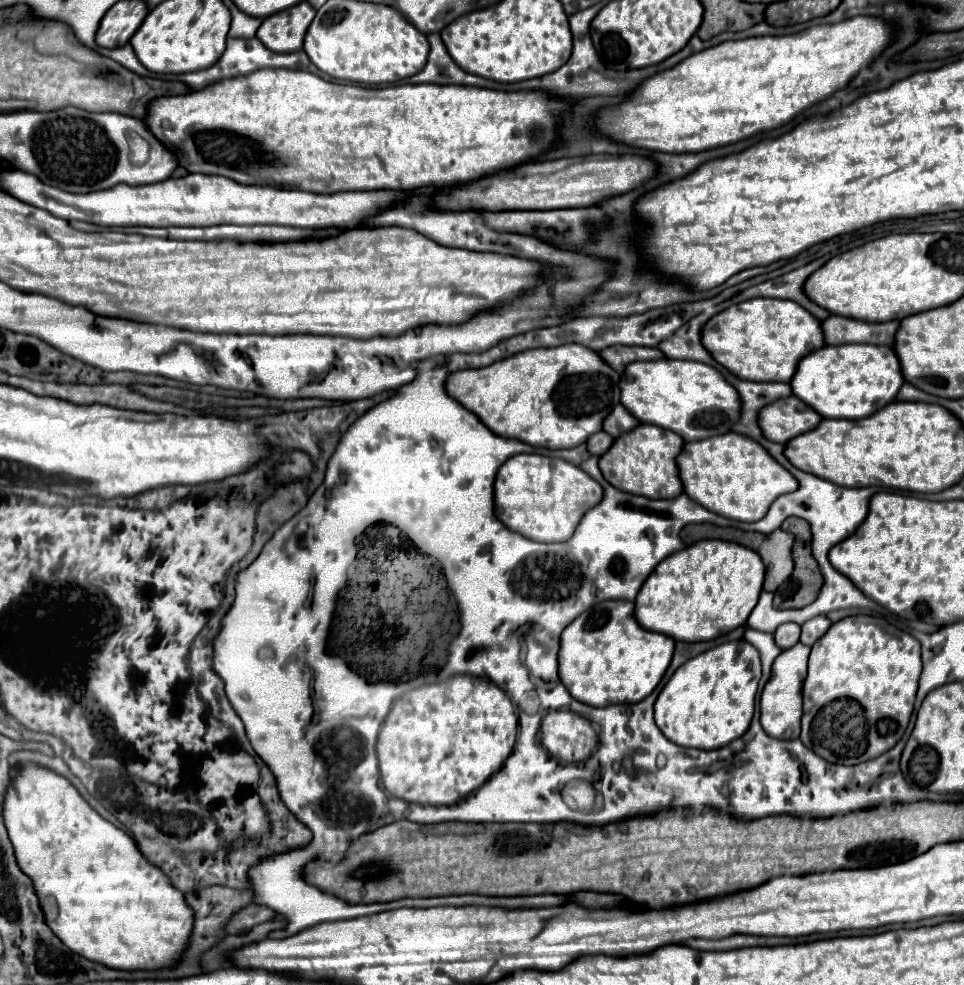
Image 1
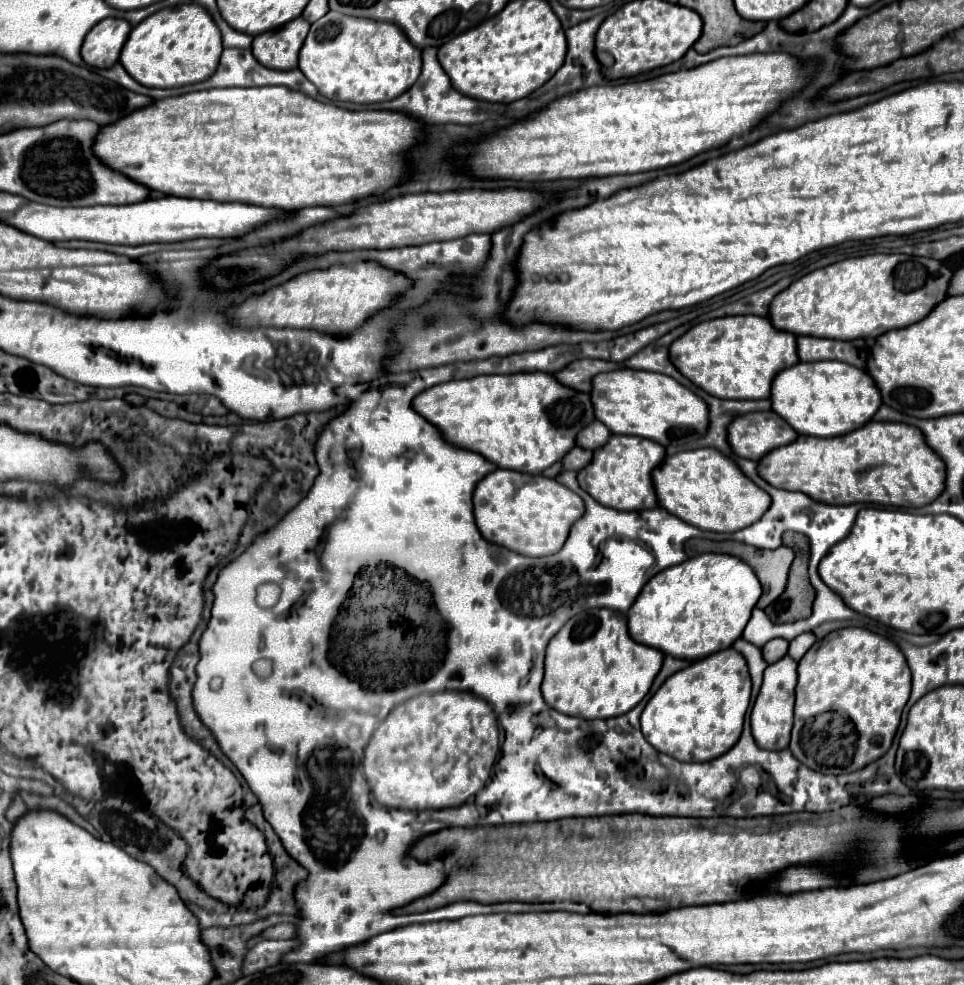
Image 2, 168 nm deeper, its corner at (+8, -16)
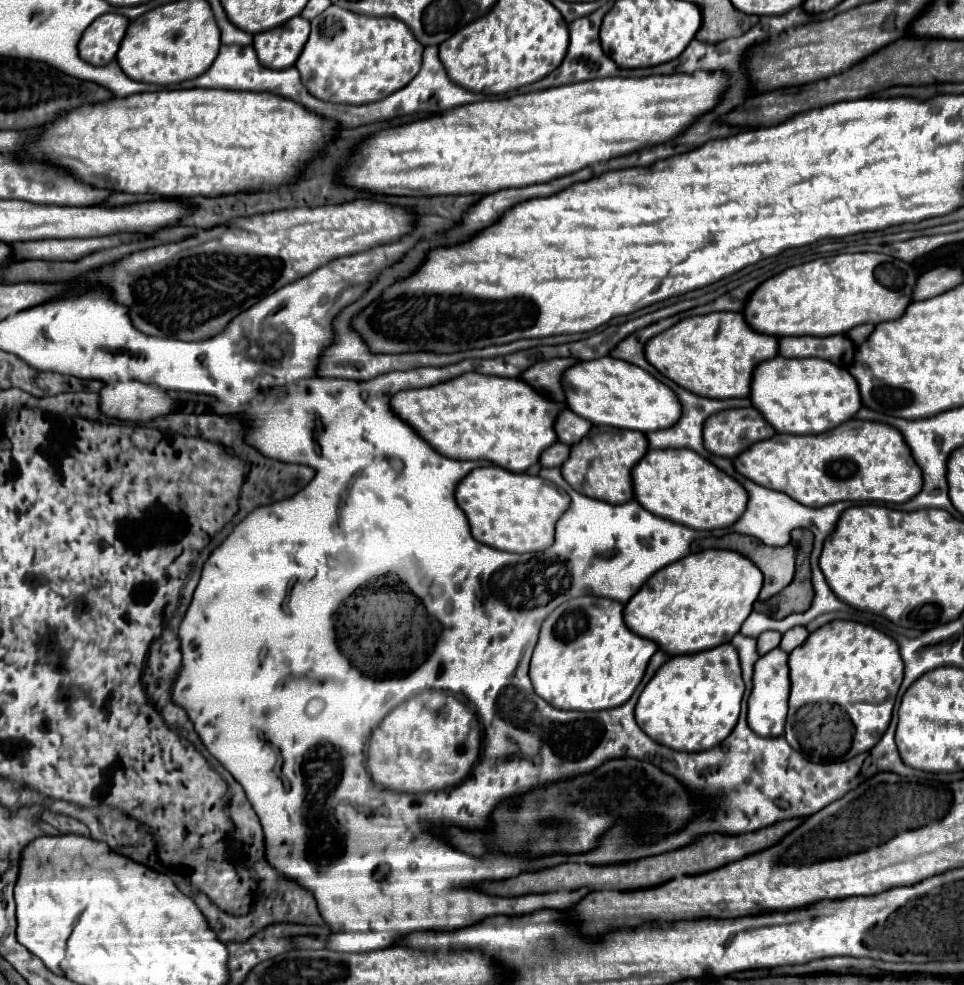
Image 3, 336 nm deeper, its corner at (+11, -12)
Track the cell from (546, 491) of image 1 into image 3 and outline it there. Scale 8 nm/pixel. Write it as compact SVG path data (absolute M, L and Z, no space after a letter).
M499 466L471 470L459 482L455 500L465 512L471 534L477 542L517 554L549 548L555 536L555 522L571 504L567 492L557 488L549 480L543 480L541 476L513 474Z

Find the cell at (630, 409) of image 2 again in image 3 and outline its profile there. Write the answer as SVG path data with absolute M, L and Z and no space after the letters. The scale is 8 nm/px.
M611 356L573 364L563 376L563 392L567 408L601 426L605 422L615 422L609 426L639 430L647 434L673 426L681 416L681 404L677 396L663 382L659 382L639 366L615 360Z

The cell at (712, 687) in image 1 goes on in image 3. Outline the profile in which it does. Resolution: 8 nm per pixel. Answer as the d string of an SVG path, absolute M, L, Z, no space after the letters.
M721 644L717 648L703 650L697 654L673 656L655 672L655 676L643 688L635 706L635 720L649 738L653 738L655 742L667 748L685 750L685 752L709 750L709 748L719 746L735 728L739 710L741 710L743 692L745 692L745 684L741 680L739 658L731 644Z

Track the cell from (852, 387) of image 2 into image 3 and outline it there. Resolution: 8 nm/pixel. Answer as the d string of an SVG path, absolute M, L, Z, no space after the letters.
M775 356L755 368L751 384L749 398L753 406L763 412L763 418L777 434L821 434L851 420L861 408L855 378L847 370L819 358L785 360L783 356Z

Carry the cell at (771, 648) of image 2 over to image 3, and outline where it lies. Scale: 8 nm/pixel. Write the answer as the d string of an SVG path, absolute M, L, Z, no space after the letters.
M767 630L767 632L759 634L759 638L757 638L757 652L763 656L763 654L771 652L773 648L777 648L779 642L781 642L781 634L775 630Z

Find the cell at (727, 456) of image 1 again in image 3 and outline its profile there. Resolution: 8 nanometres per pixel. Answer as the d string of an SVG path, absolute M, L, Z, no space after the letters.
M687 448L649 450L631 470L631 482L635 500L643 504L643 508L693 530L727 528L735 524L747 506L747 492L735 478Z

